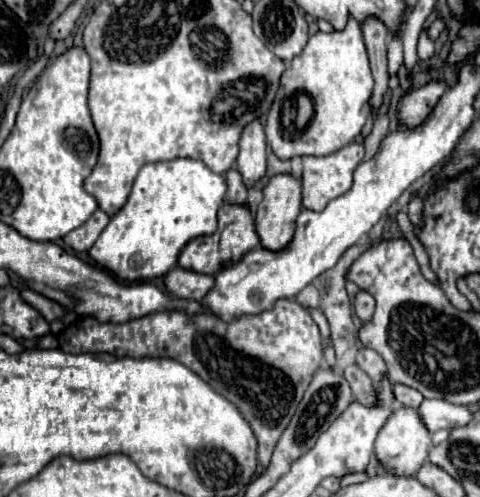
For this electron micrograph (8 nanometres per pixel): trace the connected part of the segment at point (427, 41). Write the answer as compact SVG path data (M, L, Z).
M423 30L423 32L421 32L421 36L419 36L417 54L419 54L419 58L421 58L421 60L429 60L429 58L435 54L435 44L433 44L433 40L429 38L427 30Z

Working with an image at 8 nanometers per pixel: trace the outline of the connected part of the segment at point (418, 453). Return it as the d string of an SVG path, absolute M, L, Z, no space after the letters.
M399 408L391 414L387 424L379 430L375 440L375 456L381 468L393 476L415 476L419 468L425 464L431 448L431 434L423 426L415 408Z

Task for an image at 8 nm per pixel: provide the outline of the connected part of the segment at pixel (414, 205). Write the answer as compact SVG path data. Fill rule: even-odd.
M415 196L411 202L409 202L409 220L415 228L423 228L423 198L421 196Z

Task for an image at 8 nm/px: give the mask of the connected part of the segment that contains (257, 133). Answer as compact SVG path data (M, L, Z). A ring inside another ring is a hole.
M251 120L247 128L241 132L239 140L239 156L237 156L237 170L243 176L247 188L251 188L257 180L265 176L267 168L267 144L261 120Z

